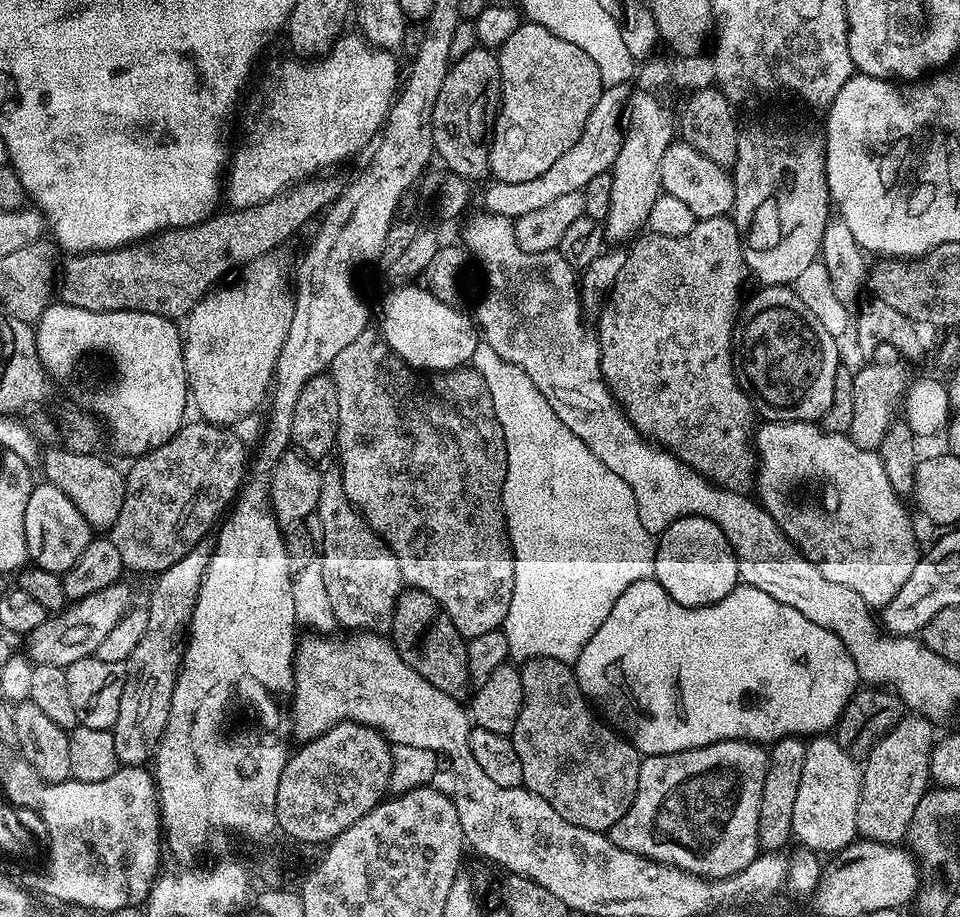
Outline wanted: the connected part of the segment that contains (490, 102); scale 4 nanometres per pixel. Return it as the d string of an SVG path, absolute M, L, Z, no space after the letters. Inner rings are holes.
M479 46L470 50L469 53L462 55L462 58L453 60L448 73L446 74L446 82L442 82L442 90L438 90L438 102L434 102L434 110L432 111L432 146L437 157L444 159L444 164L449 173L453 176L460 176L469 182L477 182L485 175L489 175L488 167L488 148L492 145L492 126L496 122L496 109L500 106L500 58L493 49Z

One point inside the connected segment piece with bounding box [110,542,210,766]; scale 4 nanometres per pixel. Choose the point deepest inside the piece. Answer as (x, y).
(150, 673)

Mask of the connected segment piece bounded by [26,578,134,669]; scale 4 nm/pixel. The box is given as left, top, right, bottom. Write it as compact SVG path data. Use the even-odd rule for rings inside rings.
M121 578L106 586L106 590L90 594L90 598L69 603L63 611L49 615L42 622L42 626L27 633L26 654L32 663L65 669L82 658L94 656L110 630L114 630L114 626L118 626L122 617L128 614L129 608L133 607L132 588L126 581L127 579Z

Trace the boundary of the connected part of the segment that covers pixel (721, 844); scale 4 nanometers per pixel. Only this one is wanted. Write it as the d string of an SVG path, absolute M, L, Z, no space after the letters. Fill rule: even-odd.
M719 740L713 744L707 744L701 748L691 748L685 752L674 754L662 754L661 756L645 756L641 759L638 770L638 790L634 794L634 802L630 810L613 828L608 829L606 835L622 850L630 850L639 856L647 856L649 860L658 860L661 864L671 864L674 868L681 868L687 872L693 872L695 876L715 878L718 876L733 876L738 870L746 870L750 862L761 851L758 842L758 810L762 806L762 785L766 782L766 770L768 769L768 748L763 743L750 740Z

